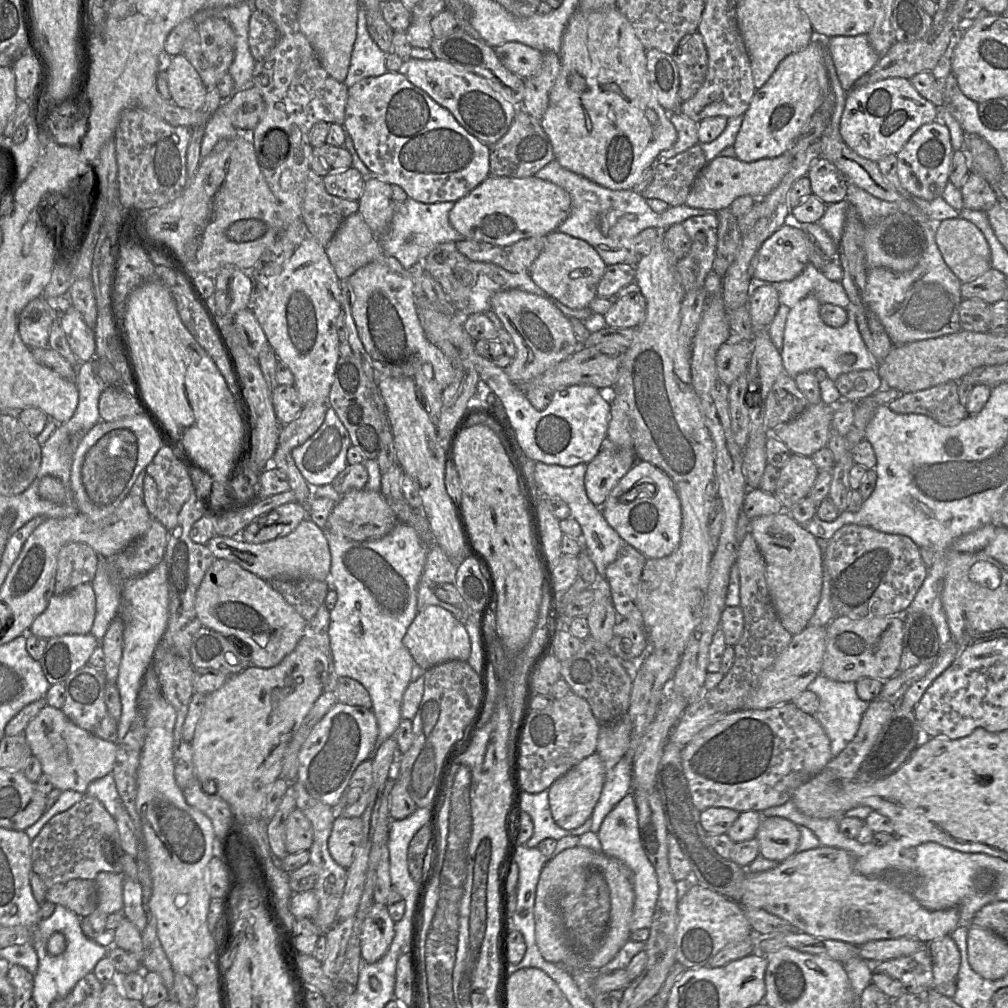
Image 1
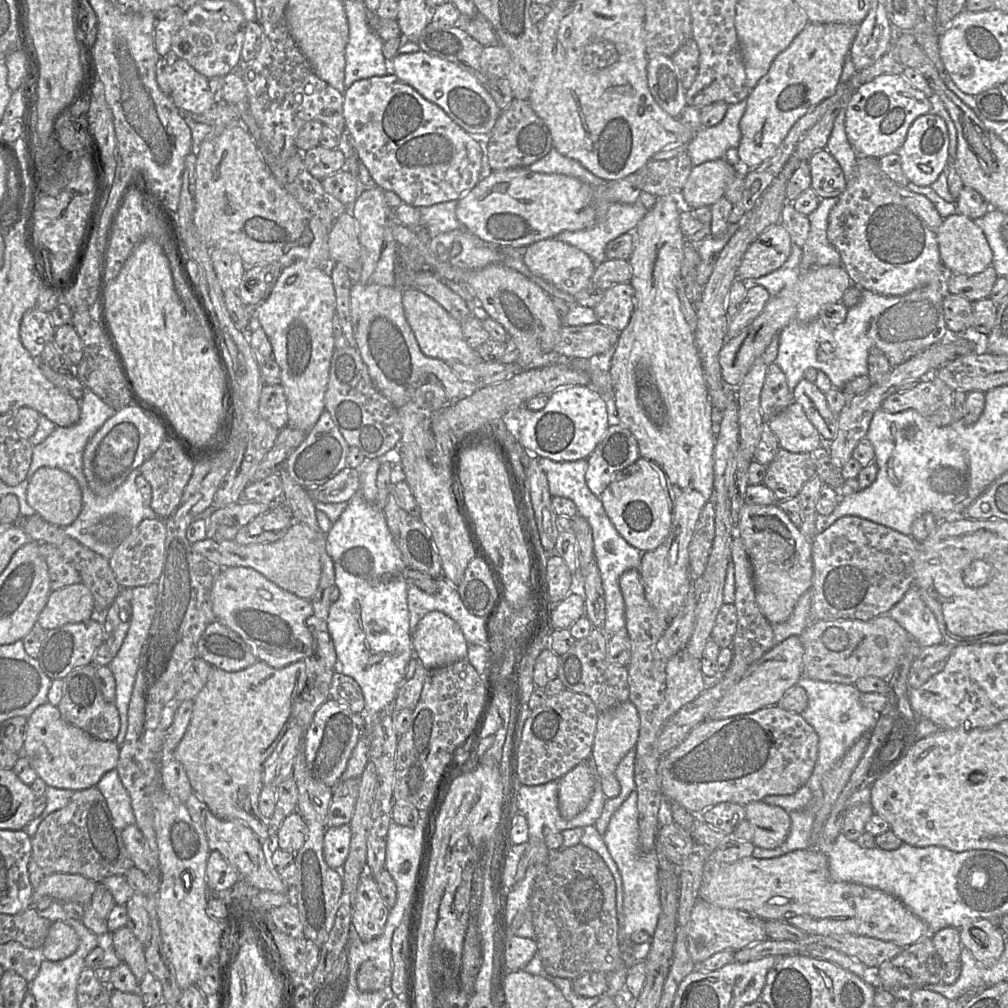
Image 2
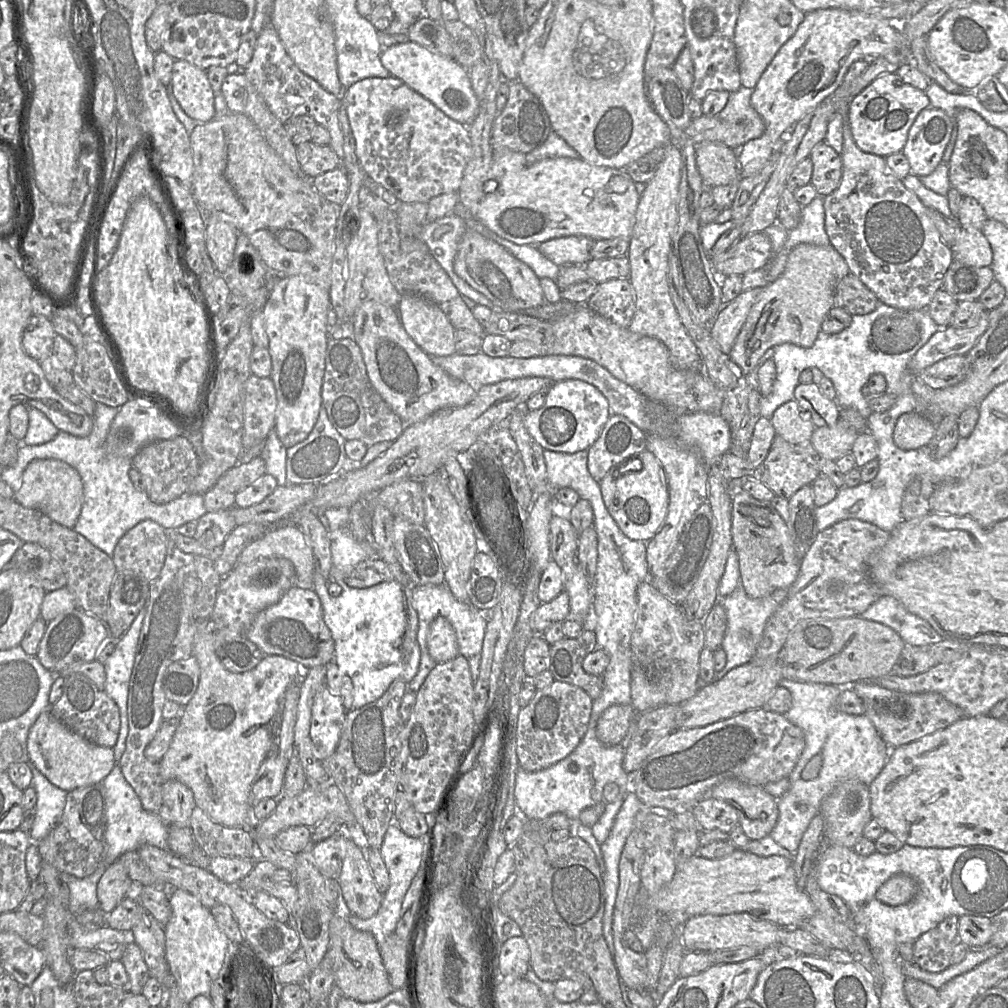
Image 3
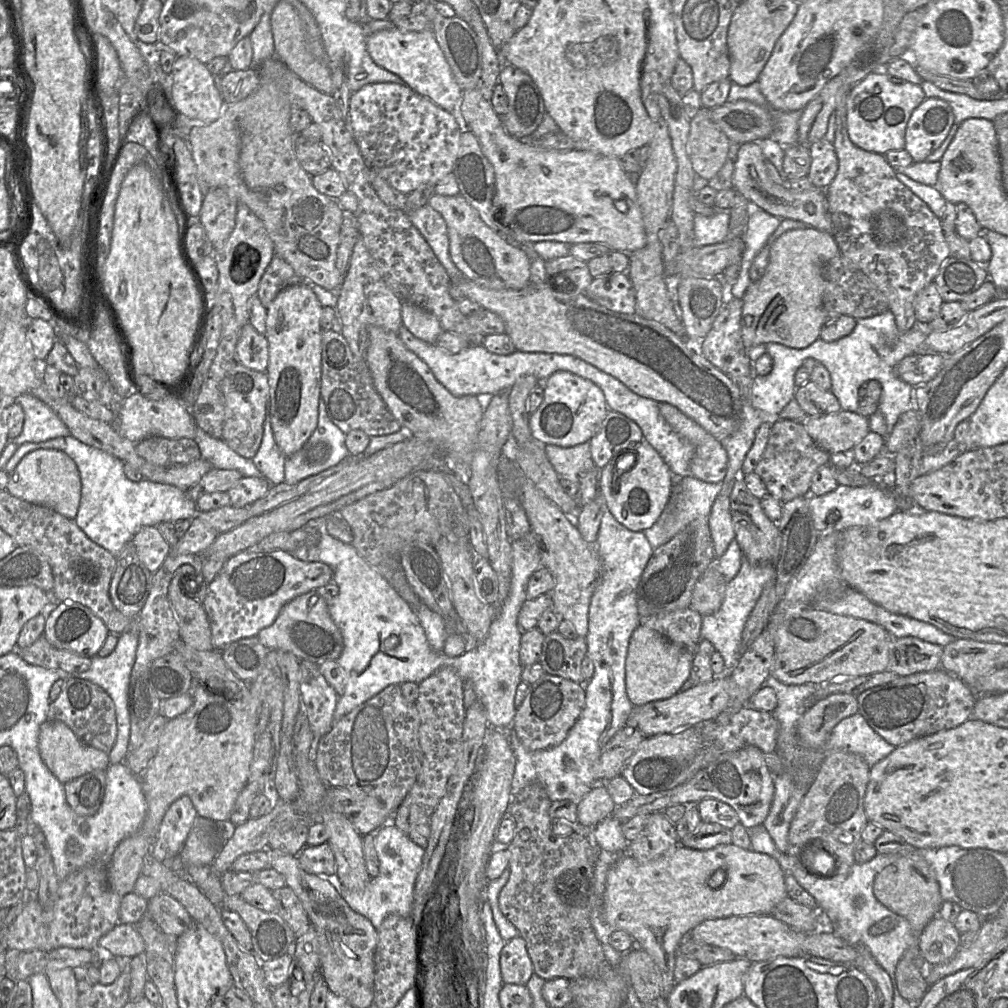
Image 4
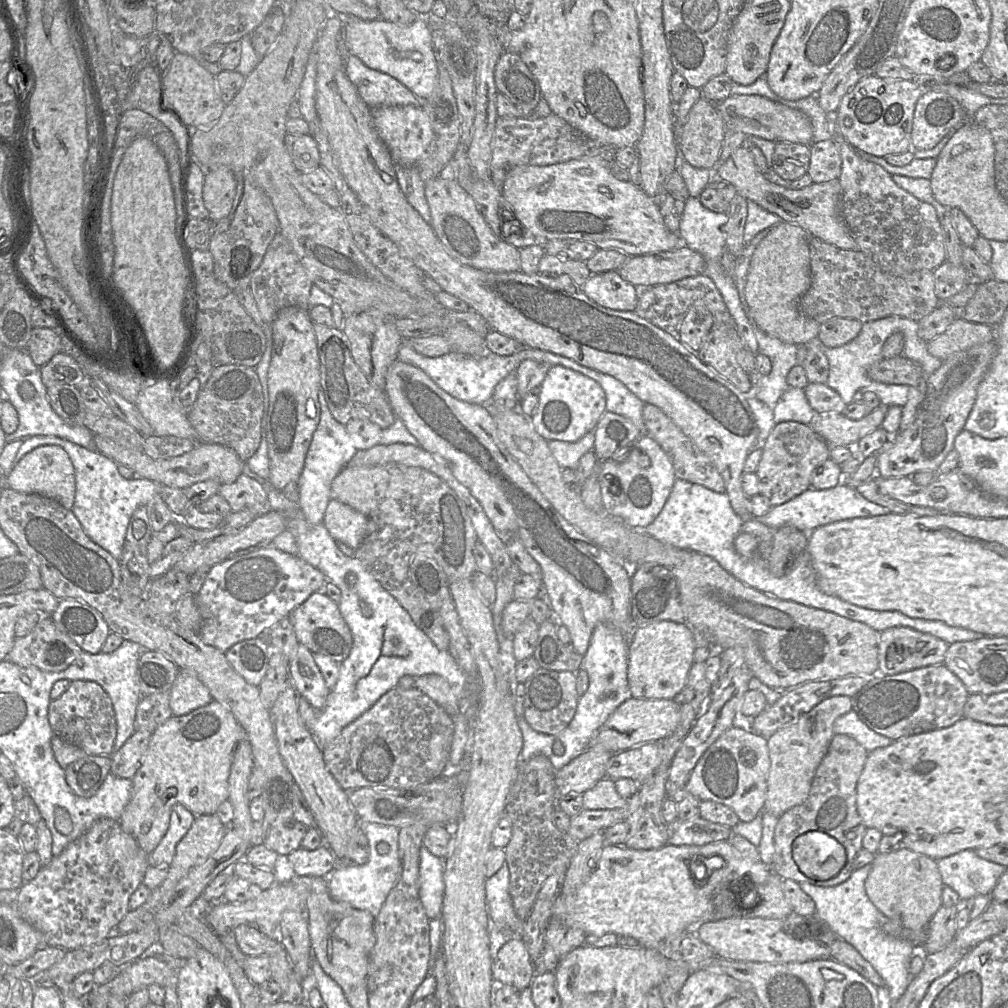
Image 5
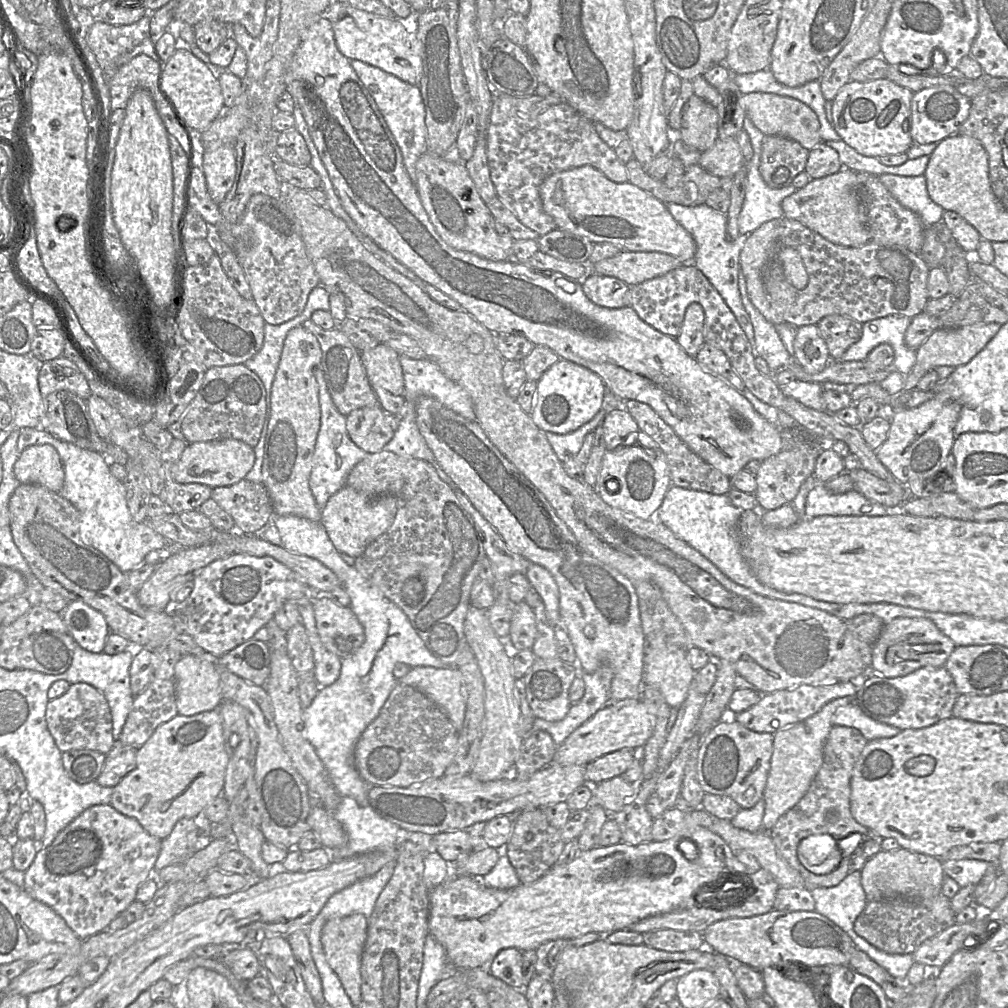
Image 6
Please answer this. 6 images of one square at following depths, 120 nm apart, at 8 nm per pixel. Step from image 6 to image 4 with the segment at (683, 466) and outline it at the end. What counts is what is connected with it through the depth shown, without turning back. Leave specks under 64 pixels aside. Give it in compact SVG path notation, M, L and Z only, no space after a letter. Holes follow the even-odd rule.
M660 402L659 408L672 429L694 448L691 475L706 482L722 482L728 467L728 455L723 444L675 406Z

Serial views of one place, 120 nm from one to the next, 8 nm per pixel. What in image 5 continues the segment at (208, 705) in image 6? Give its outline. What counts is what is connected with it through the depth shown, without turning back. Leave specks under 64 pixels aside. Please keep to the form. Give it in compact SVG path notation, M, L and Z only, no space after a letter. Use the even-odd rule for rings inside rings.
M180 670L169 691L172 716L183 716L212 701L208 688L192 673Z

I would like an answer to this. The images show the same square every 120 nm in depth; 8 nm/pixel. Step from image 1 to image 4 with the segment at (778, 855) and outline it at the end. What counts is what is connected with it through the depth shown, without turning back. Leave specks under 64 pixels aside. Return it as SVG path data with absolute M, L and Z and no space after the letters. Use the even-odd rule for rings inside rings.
M745 746L734 752L721 755L711 764L698 771L689 781L671 790L649 795L635 794L621 806L616 806L611 816L619 821L627 821L637 815L650 815L663 812L673 805L697 804L703 799L712 798L728 804L739 817L745 829L762 825L769 814L774 796L774 777L767 766L766 755L755 746Z

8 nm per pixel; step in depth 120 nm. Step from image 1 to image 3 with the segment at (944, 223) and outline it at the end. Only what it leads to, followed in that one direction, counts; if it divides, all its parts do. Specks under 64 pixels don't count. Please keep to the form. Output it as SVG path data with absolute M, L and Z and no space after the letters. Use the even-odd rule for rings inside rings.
M961 228L950 246L953 259L972 267L990 267L992 249L983 235L975 228Z

